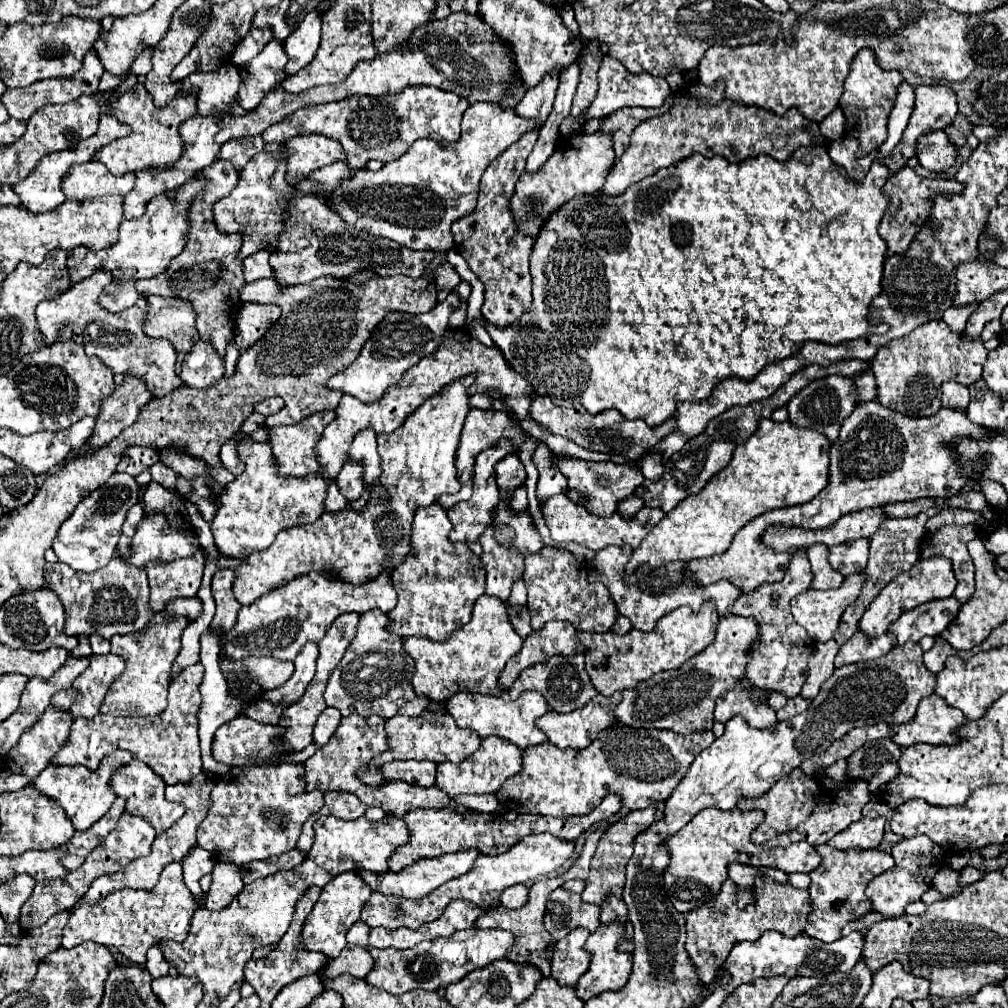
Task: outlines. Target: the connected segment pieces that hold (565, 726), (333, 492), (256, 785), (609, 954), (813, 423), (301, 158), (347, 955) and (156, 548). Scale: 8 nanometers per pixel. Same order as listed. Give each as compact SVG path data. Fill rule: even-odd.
M597 693L585 707L575 709L571 713L555 713L555 711L549 711L543 717L539 717L535 721L535 725L547 735L549 743L553 743L559 749L567 749L567 747L583 749L583 747L587 747L591 743L591 739L595 739L595 735L599 731L603 731L603 727L607 727L609 723L615 721L613 711L615 711L615 703L619 703L619 699L621 699L621 693L615 693L611 697L605 697L605 695Z
M331 483L327 489L327 511L341 511L347 507L347 499L339 493L337 485Z
M281 763L277 767L233 767L221 781L213 787L211 793L211 811L203 819L197 831L197 845L207 849L215 861L247 865L255 859L267 861L273 855L281 855L285 851L295 849L301 825L313 813L323 807L321 791L305 789L303 765ZM237 769L249 769L245 775L237 779ZM307 795L315 795L313 807L307 805ZM237 827L243 835L237 835Z
M621 923L601 925L595 933L589 935L585 947L587 947L587 951L593 953L591 967L589 967L589 971L577 981L577 985L575 985L577 997L579 997L581 1001L589 1001L591 997L597 997L597 995L601 995L601 993L605 993L605 991L619 991L619 989L625 987L625 983L627 983L627 979L629 979L629 975L631 975L633 957L631 957L629 953L619 953L619 951L617 951L617 943L619 943L619 939L631 937L631 935L633 935L633 931L631 931L631 925L629 925L629 923L625 923L625 925L621 925Z
M827 375L827 377L811 381L807 387L803 387L803 391L799 391L787 403L787 409L789 409L791 423L795 423L799 427L815 429L815 431L827 435L829 441L835 441L839 437L841 423L851 415L855 405L857 405L857 391L855 391L853 379L843 377L843 375Z
M319 133L297 135L289 141L285 141L285 147L287 147L287 175L285 175L285 181L291 187L297 187L315 169L331 165L339 159L347 161L347 155L343 151L343 147L335 139L323 137Z
M347 943L347 947L341 951L339 957L331 959L327 967L323 969L323 975L333 979L341 973L351 973L353 977L367 977L367 973L373 969L373 957L367 953L367 949L359 945Z
M151 513L137 525L131 541L131 555L121 557L135 567L147 567L149 563L171 563L181 557L193 557L201 549L195 531L179 531L171 527L163 513Z

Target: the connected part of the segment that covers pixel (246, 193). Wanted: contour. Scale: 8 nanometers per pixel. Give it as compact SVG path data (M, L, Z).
M267 151L255 153L241 169L235 189L227 197L213 203L213 217L217 229L221 233L241 233L243 237L243 245L237 253L241 261L257 253L259 249L265 249L269 253L277 249L277 235L283 229L283 211L287 207L287 201L279 199L279 195L269 189L271 171L275 171L275 155L267 155Z

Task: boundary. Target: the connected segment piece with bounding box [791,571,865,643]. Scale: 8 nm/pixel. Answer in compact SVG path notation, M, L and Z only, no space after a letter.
M861 571L859 575L845 577L839 589L831 589L831 591L807 589L805 593L797 595L791 601L791 613L795 621L801 627L805 627L815 641L819 643L829 641L835 635L837 623L843 611L847 609L847 605L851 605L857 599L863 587L863 579L865 579L865 571Z

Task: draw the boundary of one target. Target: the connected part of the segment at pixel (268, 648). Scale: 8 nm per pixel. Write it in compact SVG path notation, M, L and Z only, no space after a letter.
M389 571L365 585L343 583L339 579L317 573L297 575L285 587L279 587L277 591L271 591L259 597L255 603L239 609L235 627L227 635L223 635L223 653L233 661L259 655L269 655L281 661L293 661L295 655L301 651L303 643L319 643L339 615L365 613L369 609L381 609L383 613L387 613L395 607L395 603L397 595L391 587Z

